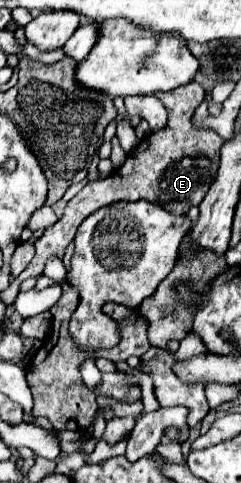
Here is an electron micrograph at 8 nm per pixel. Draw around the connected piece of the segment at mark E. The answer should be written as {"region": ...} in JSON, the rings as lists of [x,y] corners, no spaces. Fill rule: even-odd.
{"region":[[[195,81],[181,85],[173,91],[167,93],[157,93],[157,97],[161,99],[161,103],[167,107],[169,111],[169,123],[167,127],[163,127],[157,133],[147,135],[147,149],[143,153],[139,153],[137,159],[129,159],[123,163],[123,167],[119,167],[117,171],[113,171],[113,175],[109,175],[103,181],[93,181],[87,183],[65,207],[63,217],[45,229],[45,233],[41,235],[41,239],[35,243],[35,257],[33,261],[27,265],[27,269],[17,277],[21,279],[21,283],[27,277],[39,277],[43,273],[45,261],[51,255],[63,257],[67,245],[74,240],[77,227],[81,225],[81,221],[85,217],[89,217],[93,211],[115,203],[115,201],[151,201],[159,207],[163,207],[169,213],[177,213],[177,215],[187,215],[189,207],[199,205],[201,199],[205,197],[205,193],[209,191],[209,185],[213,183],[213,177],[217,173],[217,165],[219,165],[219,149],[223,145],[223,137],[219,137],[213,129],[209,127],[197,127],[191,119],[195,109],[201,105],[203,101],[203,87],[197,85]],[[197,135],[209,135],[207,145],[203,141],[197,141]]]}

